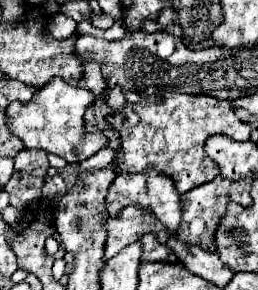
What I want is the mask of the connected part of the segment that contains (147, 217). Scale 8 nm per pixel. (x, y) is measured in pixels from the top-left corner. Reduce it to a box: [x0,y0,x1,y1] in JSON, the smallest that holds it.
[107,206,173,260]

